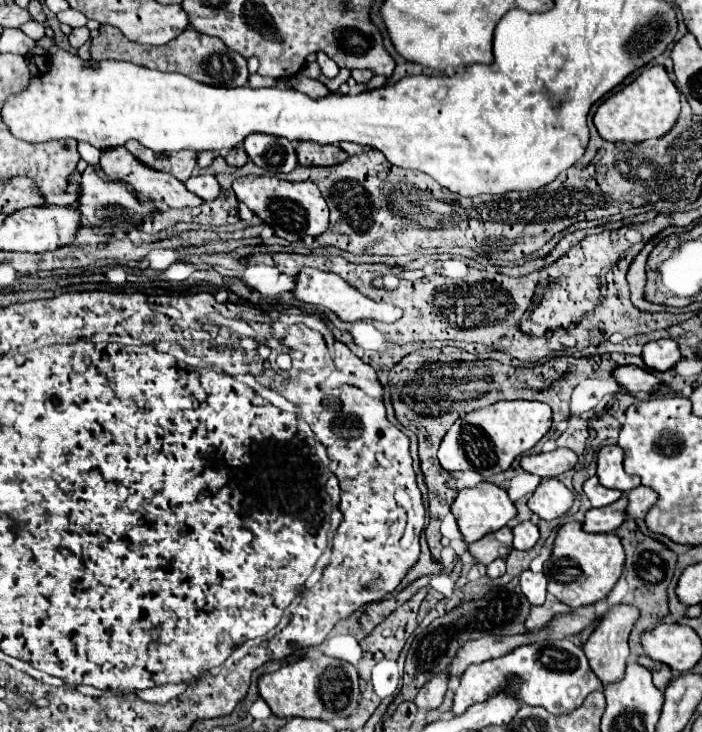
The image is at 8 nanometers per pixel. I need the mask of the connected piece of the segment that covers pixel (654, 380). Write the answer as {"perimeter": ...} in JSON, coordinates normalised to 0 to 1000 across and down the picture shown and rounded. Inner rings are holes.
{"perimeter":[[[892,499],[892,501],[880,501],[875,504],[875,518],[886,526],[886,531],[892,534],[920,534],[920,537],[934,537],[946,520],[940,520],[937,515],[932,515],[929,510],[903,501],[903,499]]]}

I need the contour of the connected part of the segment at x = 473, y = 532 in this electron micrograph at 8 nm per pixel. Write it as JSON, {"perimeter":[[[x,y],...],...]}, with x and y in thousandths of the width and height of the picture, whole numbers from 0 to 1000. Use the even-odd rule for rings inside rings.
{"perimeter":[[[681,660],[672,668],[658,668],[650,679],[650,684],[644,687],[644,704],[655,720],[655,728],[661,734],[664,742],[675,742],[681,736],[687,736],[689,731],[718,720],[726,714],[726,709],[735,706],[735,693],[732,687],[724,682],[724,673],[715,665],[707,665],[701,660]]]}

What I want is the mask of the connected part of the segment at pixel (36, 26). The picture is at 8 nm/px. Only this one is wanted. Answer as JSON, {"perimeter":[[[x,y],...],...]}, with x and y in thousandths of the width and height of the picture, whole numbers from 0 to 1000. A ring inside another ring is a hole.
{"perimeter":[[[48,27],[34,31],[28,40],[31,40],[43,53],[48,53],[48,56],[57,56],[57,53],[63,51],[63,34]]]}

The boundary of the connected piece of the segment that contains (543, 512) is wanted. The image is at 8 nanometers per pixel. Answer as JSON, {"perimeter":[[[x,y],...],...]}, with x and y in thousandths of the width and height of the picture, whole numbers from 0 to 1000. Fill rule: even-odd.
{"perimeter":[[[795,654],[772,657],[752,682],[755,698],[775,712],[786,712],[806,704],[815,687],[818,687],[818,673]]]}

